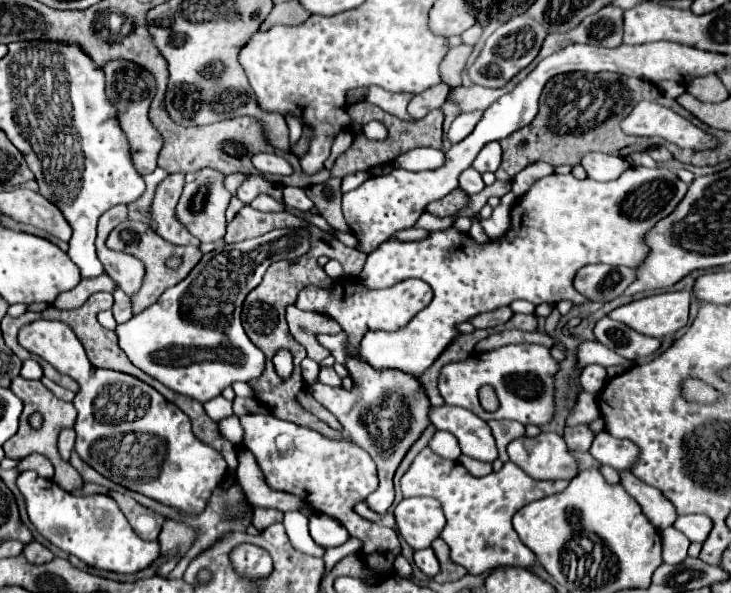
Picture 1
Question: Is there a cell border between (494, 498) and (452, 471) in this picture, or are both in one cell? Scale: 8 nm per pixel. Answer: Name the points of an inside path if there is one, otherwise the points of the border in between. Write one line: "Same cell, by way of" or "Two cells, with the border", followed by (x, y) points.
Same cell, by way of (473, 489)

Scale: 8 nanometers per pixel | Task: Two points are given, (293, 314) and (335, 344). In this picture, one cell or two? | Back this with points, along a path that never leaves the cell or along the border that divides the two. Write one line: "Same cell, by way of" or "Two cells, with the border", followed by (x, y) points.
Two cells, with the border (330, 355), (328, 349), (326, 349), (326, 347), (324, 347), (318, 341), (319, 336), (323, 334), (337, 335), (341, 331), (343, 331)

